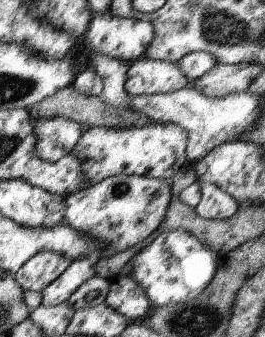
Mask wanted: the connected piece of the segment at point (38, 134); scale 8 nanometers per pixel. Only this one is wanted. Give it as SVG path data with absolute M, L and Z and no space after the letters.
M51 117L33 120L35 125L35 154L44 161L55 162L68 155L80 139L84 127L76 121Z

